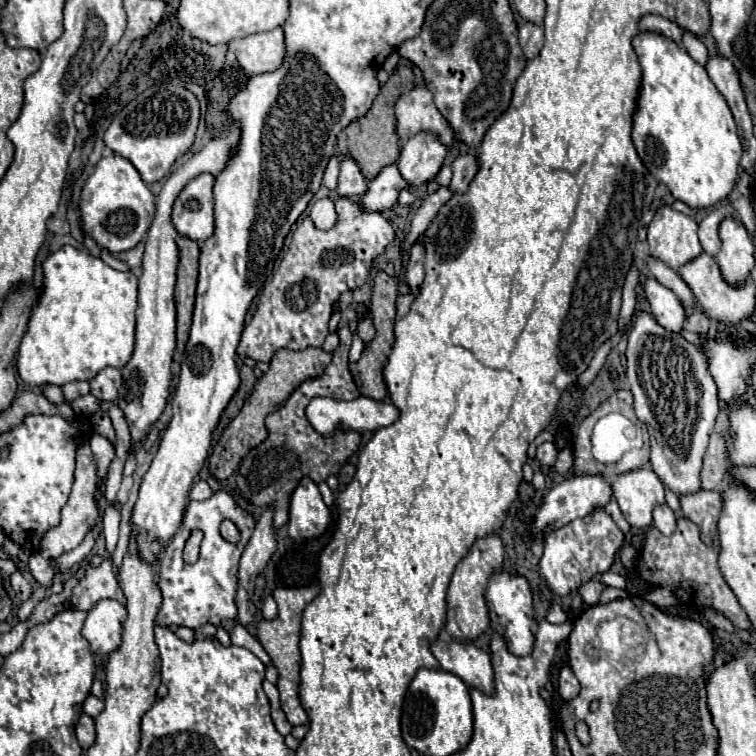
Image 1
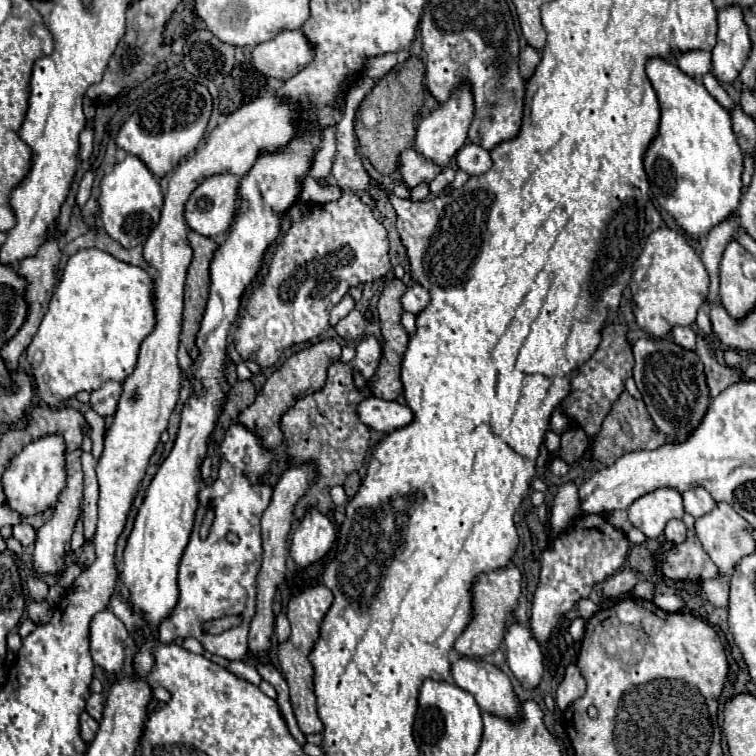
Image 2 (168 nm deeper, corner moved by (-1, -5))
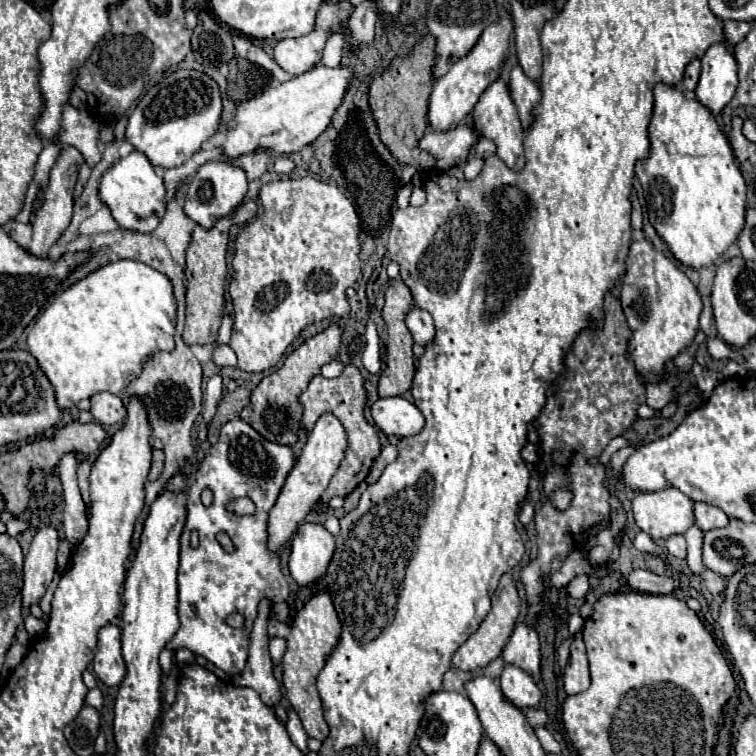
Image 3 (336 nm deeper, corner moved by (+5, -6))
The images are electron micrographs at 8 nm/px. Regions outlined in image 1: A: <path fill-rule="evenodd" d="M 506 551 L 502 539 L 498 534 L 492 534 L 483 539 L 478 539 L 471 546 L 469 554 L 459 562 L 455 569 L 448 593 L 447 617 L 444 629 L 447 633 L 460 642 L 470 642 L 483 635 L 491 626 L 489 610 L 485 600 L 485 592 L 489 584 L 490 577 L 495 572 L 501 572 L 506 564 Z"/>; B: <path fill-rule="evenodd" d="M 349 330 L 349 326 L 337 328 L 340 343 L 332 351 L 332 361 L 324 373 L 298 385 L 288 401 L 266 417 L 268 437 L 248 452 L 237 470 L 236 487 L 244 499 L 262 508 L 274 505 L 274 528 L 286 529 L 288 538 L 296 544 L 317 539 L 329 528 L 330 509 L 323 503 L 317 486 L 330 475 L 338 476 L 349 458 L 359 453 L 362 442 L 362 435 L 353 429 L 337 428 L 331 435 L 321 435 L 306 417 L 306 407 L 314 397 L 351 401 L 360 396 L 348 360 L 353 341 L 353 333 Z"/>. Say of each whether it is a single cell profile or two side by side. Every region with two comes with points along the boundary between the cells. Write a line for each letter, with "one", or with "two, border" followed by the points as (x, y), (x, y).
A: one
B: two, border (317, 484), (308, 476), (298, 483), (290, 495), (285, 528)

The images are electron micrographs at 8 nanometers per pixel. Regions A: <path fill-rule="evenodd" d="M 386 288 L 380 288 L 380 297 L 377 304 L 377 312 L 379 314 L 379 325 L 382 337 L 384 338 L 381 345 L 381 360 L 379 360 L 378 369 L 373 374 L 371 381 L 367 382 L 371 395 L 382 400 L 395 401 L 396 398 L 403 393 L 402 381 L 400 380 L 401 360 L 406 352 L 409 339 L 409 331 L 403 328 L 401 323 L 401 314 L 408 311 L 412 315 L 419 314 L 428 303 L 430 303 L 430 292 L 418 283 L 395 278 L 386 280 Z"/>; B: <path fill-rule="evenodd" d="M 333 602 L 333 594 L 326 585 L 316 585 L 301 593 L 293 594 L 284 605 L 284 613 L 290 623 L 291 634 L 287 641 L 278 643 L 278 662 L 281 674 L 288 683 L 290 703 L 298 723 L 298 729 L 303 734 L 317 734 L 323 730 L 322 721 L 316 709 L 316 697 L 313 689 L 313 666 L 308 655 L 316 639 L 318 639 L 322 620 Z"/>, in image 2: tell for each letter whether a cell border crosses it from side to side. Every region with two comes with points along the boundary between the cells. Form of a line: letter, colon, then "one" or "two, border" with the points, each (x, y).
A: two, border (407, 284), (400, 298), (403, 310)
B: one

